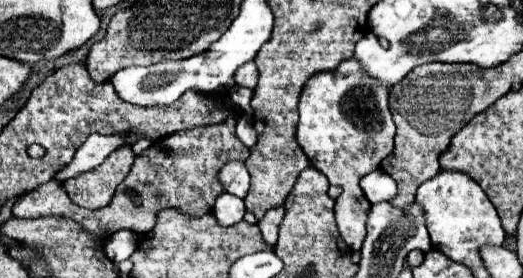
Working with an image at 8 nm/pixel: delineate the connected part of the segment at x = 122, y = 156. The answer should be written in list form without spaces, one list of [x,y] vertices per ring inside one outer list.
[[[118,147],[98,169],[68,179],[64,183],[64,189],[76,205],[86,209],[102,209],[112,201],[116,187],[130,173],[132,163],[132,147]]]

